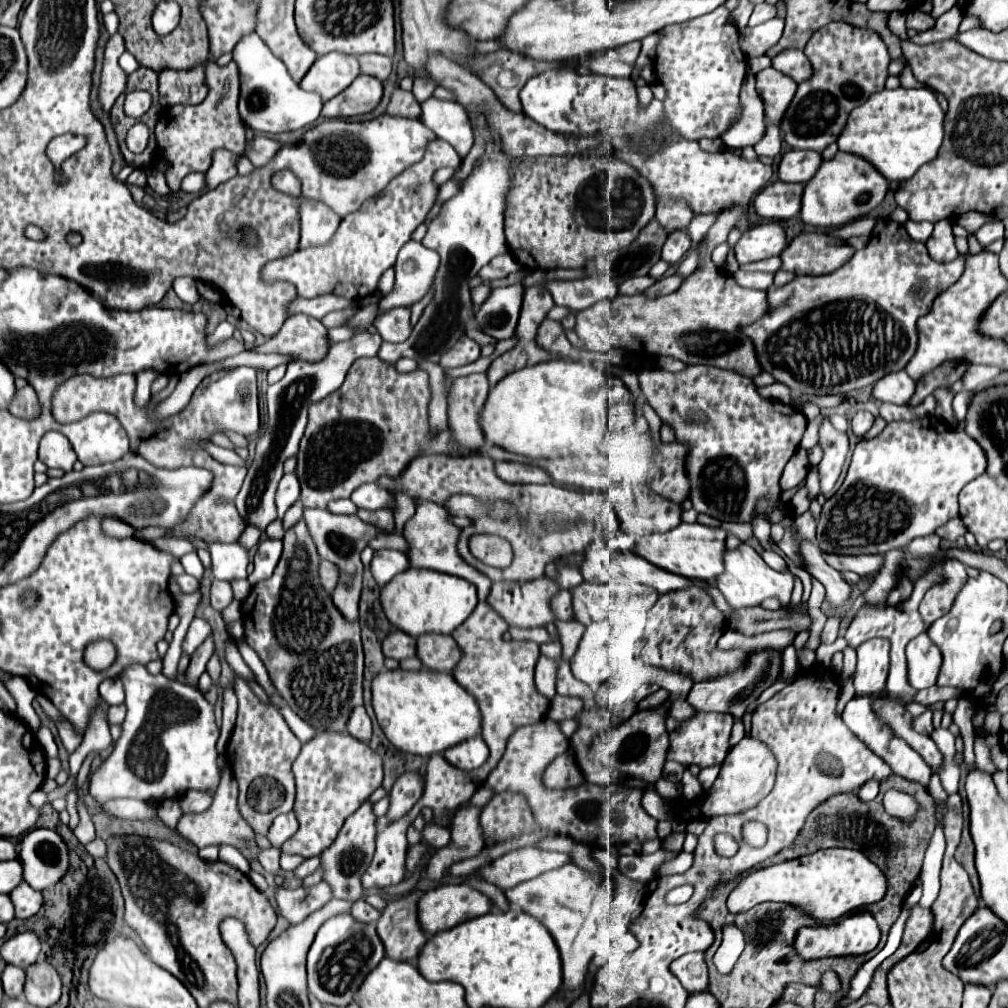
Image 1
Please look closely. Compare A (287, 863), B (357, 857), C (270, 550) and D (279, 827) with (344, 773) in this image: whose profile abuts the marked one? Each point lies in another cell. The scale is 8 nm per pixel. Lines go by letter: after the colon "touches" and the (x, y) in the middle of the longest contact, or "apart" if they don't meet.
A: touches (293, 853)
B: touches (342, 825)
C: apart
D: touches (295, 832)

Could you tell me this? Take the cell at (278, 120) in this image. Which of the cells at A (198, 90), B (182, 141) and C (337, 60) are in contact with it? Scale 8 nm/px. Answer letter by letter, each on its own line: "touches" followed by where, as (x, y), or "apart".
A: apart
B: touches (239, 91)
C: touches (311, 91)

